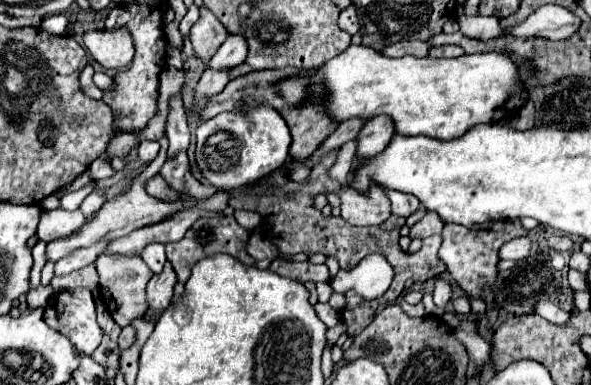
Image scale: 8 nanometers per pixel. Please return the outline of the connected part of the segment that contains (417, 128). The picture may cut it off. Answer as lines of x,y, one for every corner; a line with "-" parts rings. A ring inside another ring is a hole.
351,45
341,55
317,67
317,77
323,79
327,87
327,109
333,119
345,121
351,117
373,119
377,115
391,115
395,129
401,135
425,135
433,139
457,139
465,135
471,127
493,121
493,111
503,107
511,95
521,95
529,99
529,93
521,83
519,67
505,53
477,53
461,55
457,59
431,59
431,57
401,57
389,59
379,55
375,49
365,45

